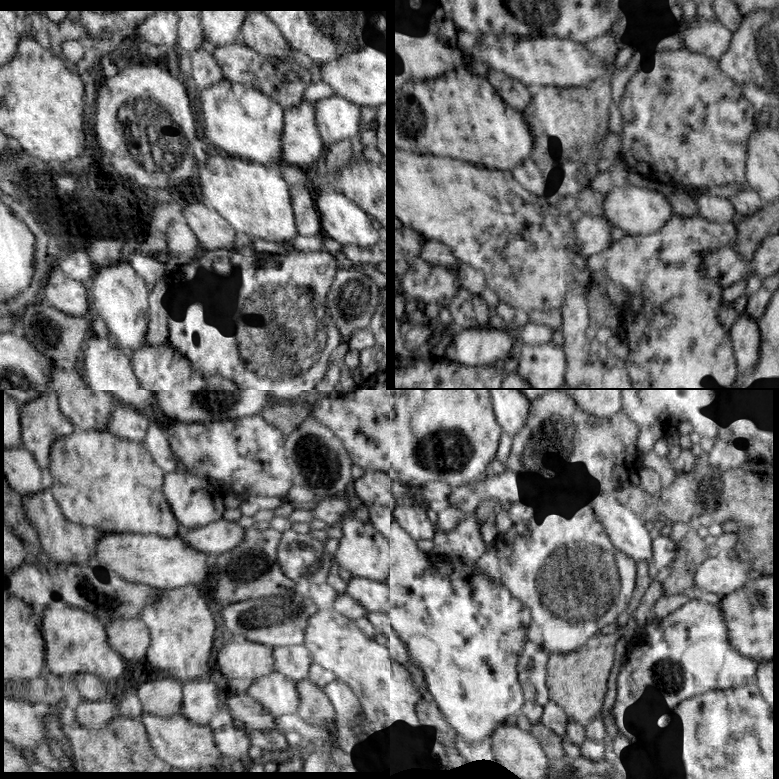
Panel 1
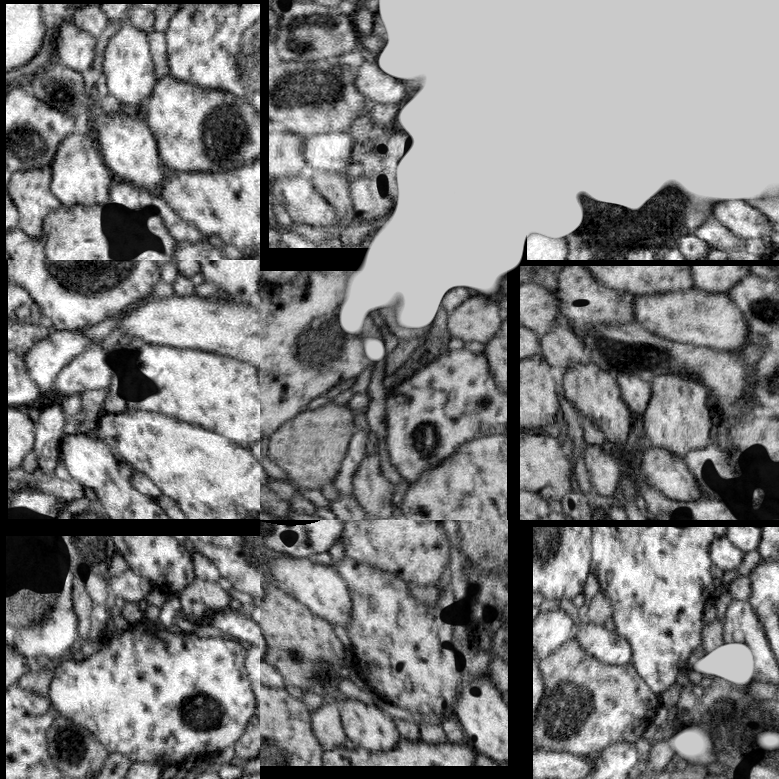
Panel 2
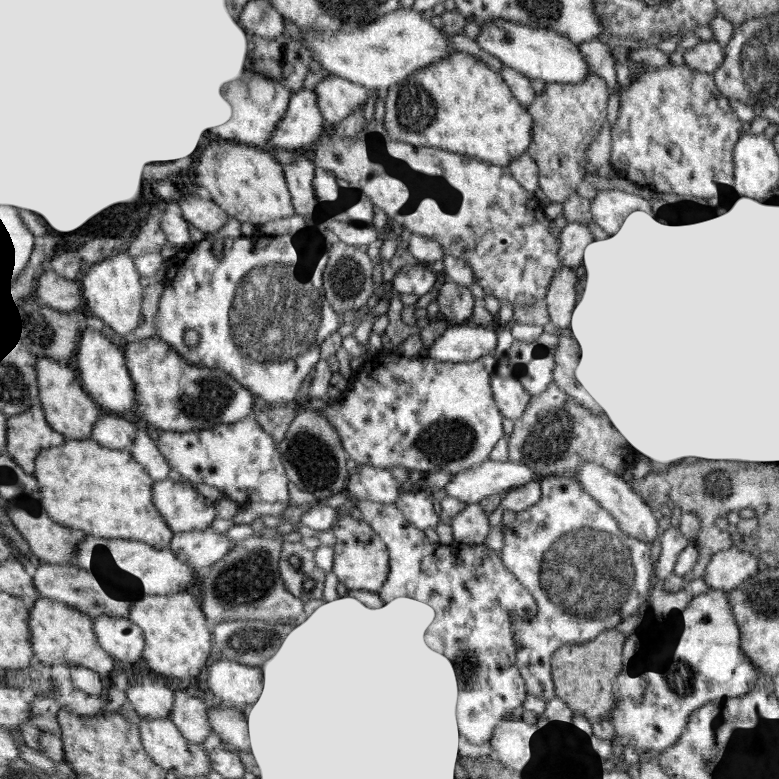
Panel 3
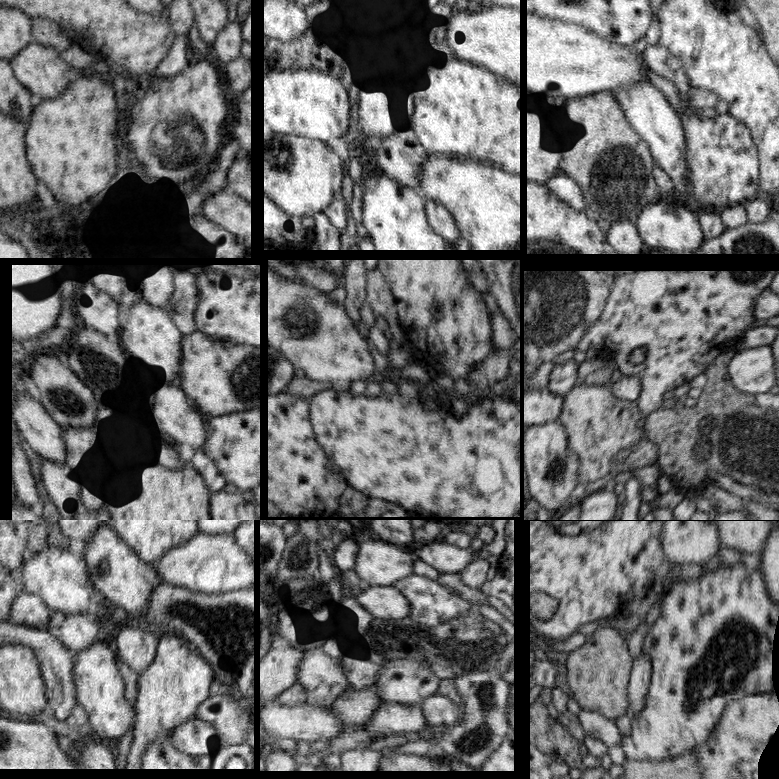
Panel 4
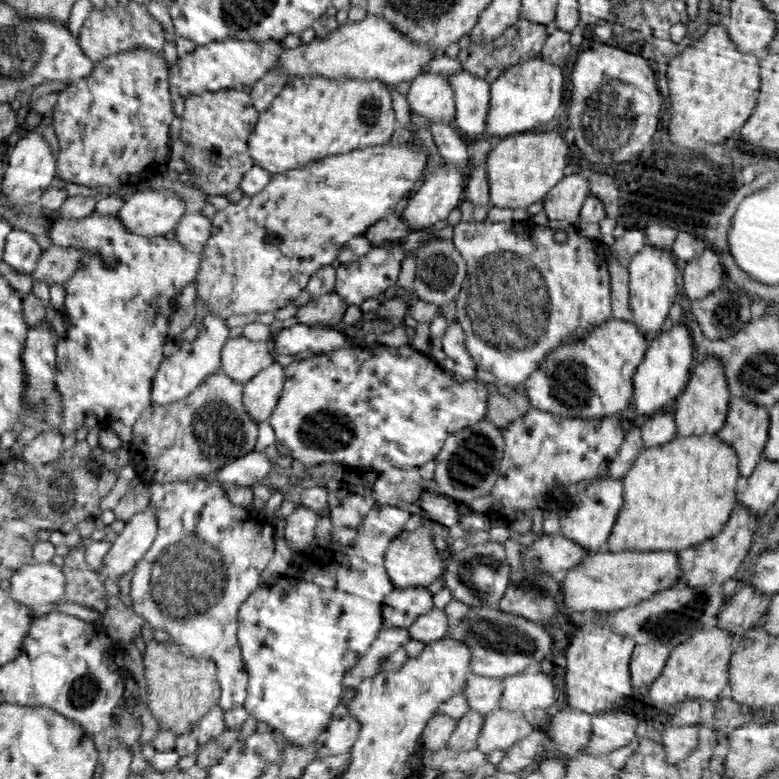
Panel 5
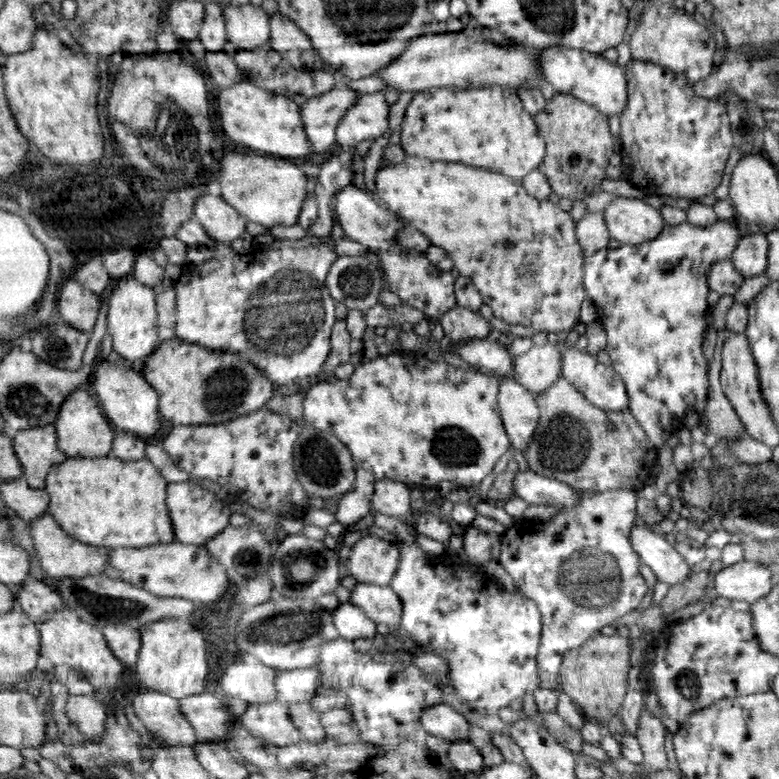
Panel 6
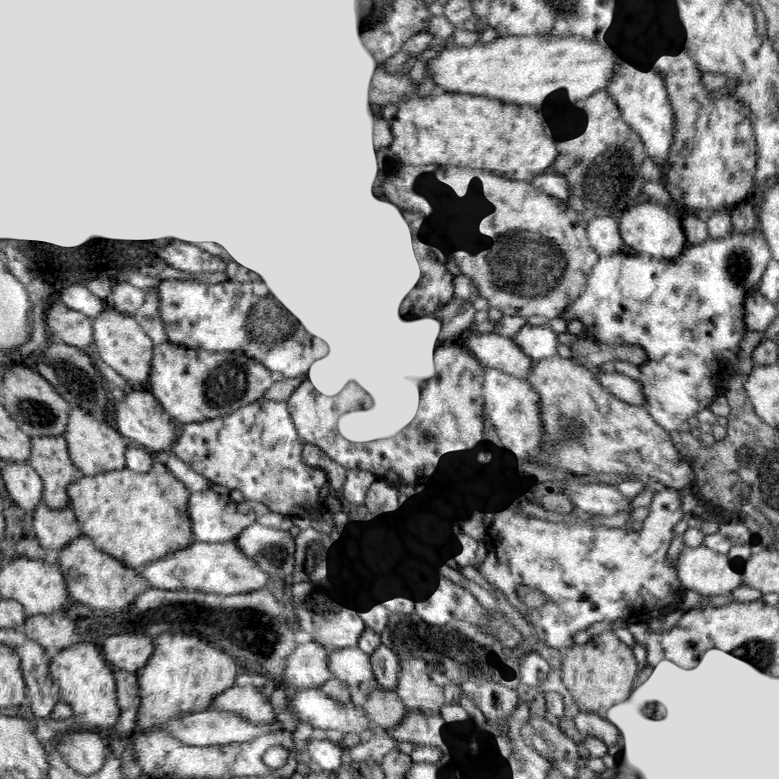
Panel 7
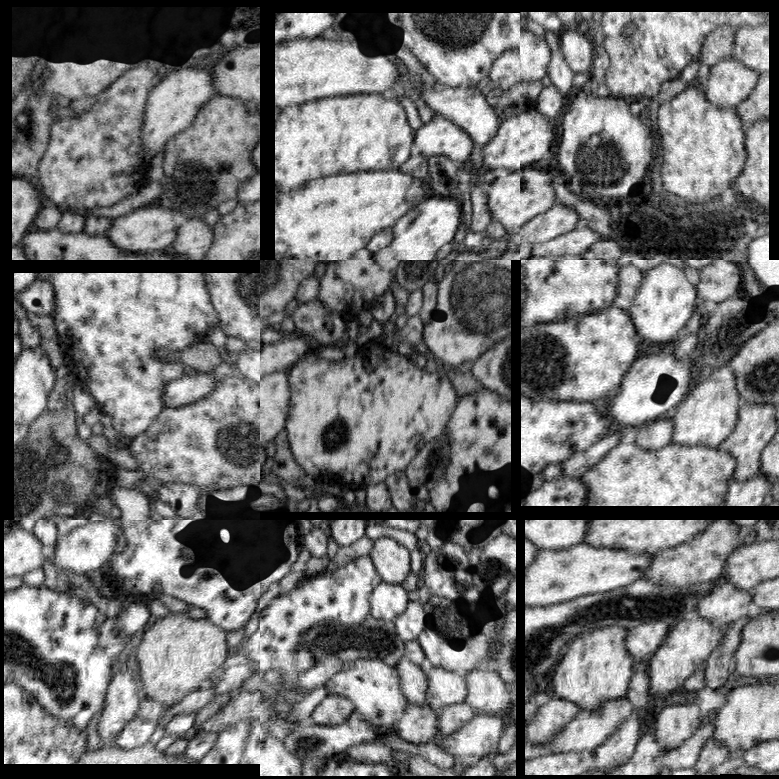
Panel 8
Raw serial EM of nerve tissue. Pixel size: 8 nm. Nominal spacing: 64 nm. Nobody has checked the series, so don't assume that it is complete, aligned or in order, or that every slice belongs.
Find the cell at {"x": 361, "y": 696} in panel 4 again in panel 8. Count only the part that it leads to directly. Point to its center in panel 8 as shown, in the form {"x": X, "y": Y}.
{"x": 416, "y": 724}

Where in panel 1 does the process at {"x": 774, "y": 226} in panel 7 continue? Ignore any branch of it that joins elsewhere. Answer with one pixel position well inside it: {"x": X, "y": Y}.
{"x": 770, "y": 168}

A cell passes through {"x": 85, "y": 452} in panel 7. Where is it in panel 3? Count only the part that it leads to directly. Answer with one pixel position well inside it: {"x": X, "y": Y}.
{"x": 70, "y": 409}

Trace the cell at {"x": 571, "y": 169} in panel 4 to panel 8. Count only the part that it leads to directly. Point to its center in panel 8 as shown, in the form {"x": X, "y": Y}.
{"x": 204, "y": 163}

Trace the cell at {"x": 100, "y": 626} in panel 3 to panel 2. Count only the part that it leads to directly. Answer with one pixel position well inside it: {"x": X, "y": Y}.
{"x": 636, "y": 393}

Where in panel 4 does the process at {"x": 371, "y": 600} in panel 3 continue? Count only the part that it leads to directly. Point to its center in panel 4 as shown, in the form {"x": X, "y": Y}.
{"x": 385, "y": 602}

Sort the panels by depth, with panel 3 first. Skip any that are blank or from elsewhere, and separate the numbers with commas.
3, 1, 5, 6, 2, 8, 7, 4

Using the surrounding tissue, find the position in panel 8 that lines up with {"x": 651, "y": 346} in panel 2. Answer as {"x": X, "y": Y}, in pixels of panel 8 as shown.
{"x": 634, "y": 596}

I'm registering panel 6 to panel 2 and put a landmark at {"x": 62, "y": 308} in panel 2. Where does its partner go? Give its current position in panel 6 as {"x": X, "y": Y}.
{"x": 347, "y": 58}

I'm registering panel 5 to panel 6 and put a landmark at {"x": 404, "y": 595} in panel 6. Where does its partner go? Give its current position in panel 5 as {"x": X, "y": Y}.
{"x": 375, "y": 598}

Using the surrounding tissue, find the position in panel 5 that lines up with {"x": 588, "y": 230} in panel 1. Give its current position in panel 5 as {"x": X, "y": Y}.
{"x": 205, "y": 233}

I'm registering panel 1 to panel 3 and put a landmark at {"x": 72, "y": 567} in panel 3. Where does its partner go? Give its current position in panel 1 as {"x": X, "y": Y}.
{"x": 79, "y": 565}

